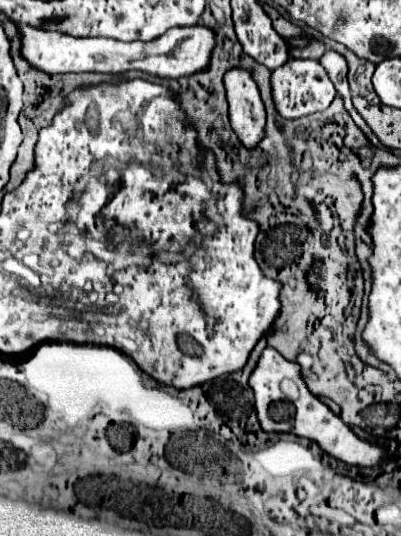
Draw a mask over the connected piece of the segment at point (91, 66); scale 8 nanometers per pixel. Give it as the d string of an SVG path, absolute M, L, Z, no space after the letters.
M17 24L23 34L21 54L39 70L49 74L65 72L103 72L121 74L127 70L141 70L165 78L181 78L203 70L215 50L215 30L209 26L177 26L151 42L121 42L113 38L75 38L59 32L45 32L27 24Z

